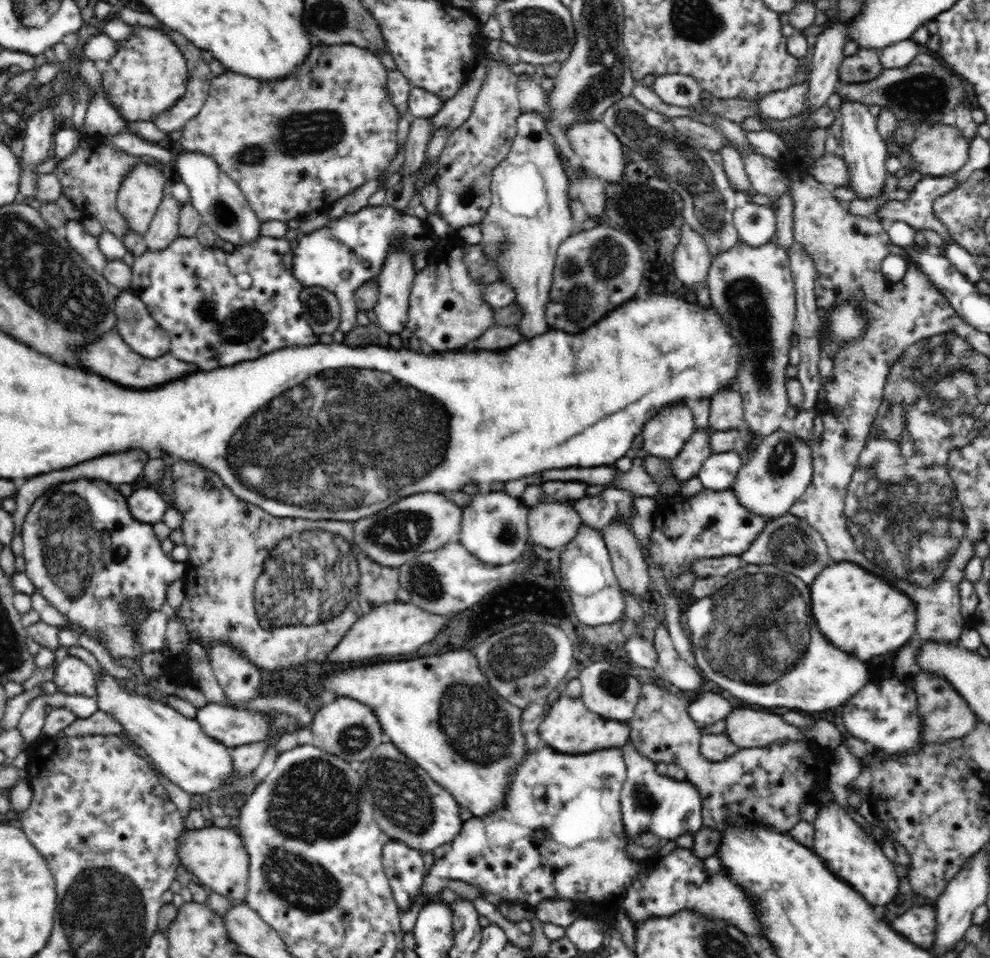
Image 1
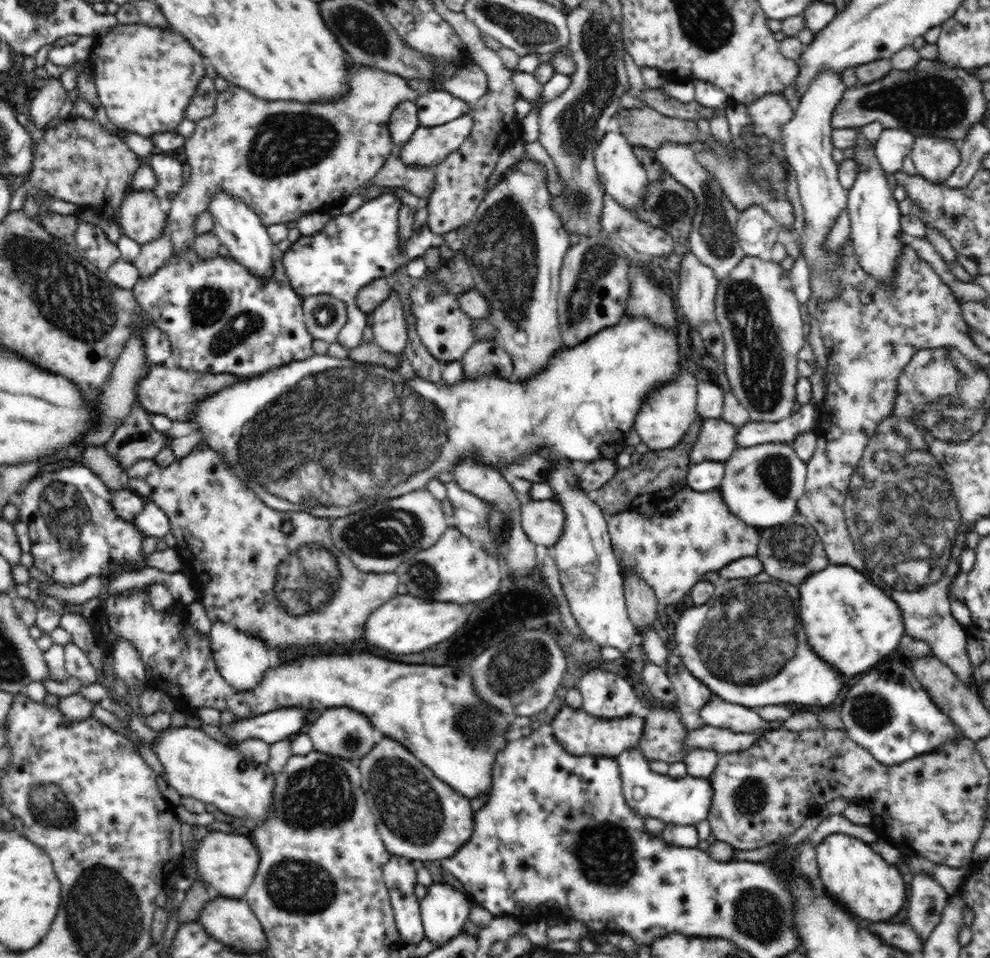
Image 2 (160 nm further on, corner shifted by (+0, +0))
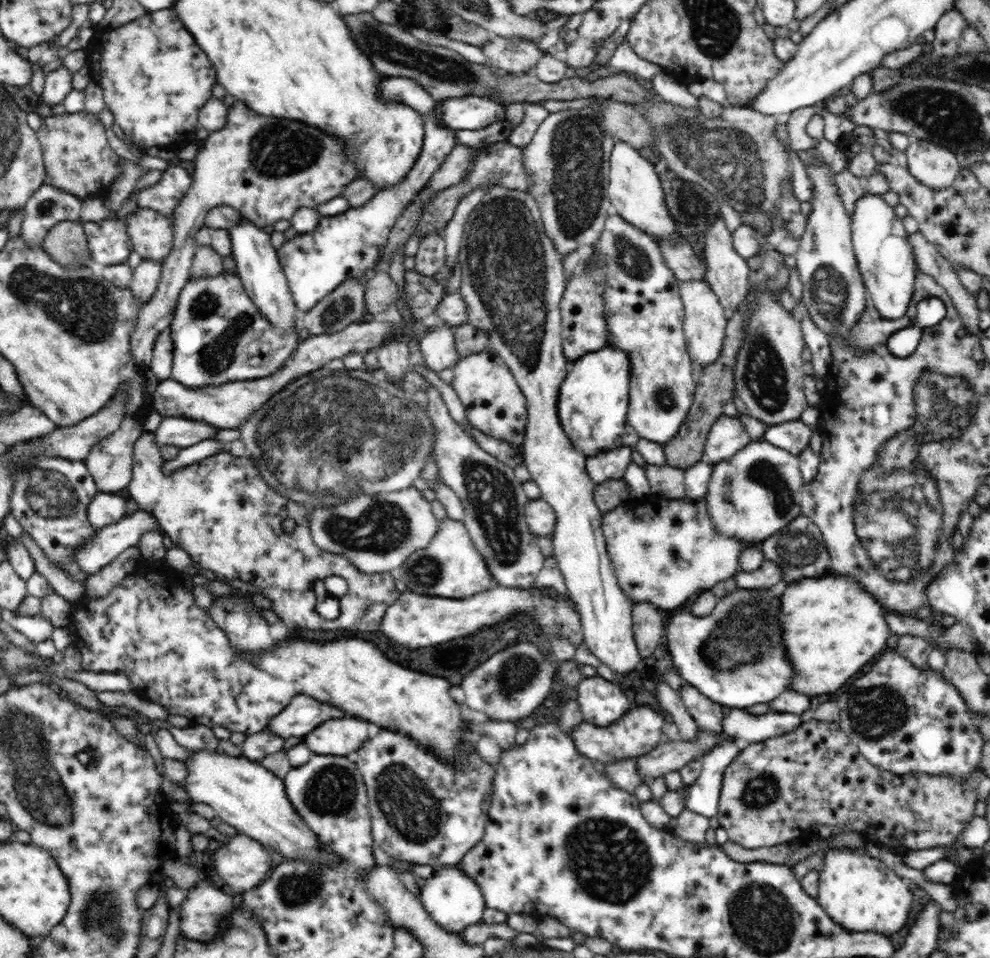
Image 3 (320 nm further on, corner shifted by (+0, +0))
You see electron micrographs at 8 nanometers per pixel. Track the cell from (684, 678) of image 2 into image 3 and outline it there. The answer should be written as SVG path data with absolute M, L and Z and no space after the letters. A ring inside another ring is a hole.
M684 682L680 688L680 696L687 711L693 716L702 730L722 732L722 718L724 707L707 696L704 696L695 686Z

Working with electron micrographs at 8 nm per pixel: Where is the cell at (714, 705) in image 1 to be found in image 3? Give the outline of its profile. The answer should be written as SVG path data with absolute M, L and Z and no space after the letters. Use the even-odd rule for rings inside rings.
M731 707L724 708L723 712L722 733L728 738L740 738L750 743L785 736L803 723L800 715L787 712L768 711L756 715Z

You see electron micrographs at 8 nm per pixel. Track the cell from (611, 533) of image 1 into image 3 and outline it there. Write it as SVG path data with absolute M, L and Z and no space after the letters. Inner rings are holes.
M636 602L632 606L633 635L641 658L650 658L656 646L664 641L664 622L658 610L649 602Z

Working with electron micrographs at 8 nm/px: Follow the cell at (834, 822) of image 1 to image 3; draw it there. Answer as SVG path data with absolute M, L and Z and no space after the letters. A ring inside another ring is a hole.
M843 847L830 850L823 864L816 899L836 924L850 932L879 932L889 937L906 926L912 908L910 885L891 870L890 863Z

